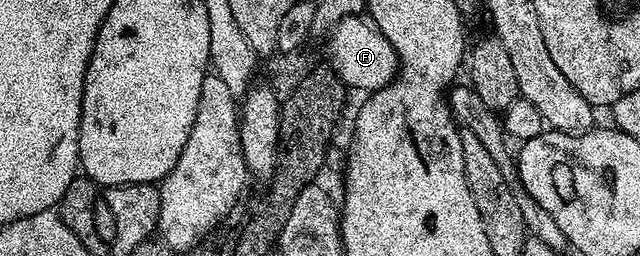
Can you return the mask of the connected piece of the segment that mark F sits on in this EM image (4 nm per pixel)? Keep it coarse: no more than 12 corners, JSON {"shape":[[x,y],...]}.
{"shape":[[361,16],[327,36],[329,68],[362,93],[398,75],[393,45]]}

